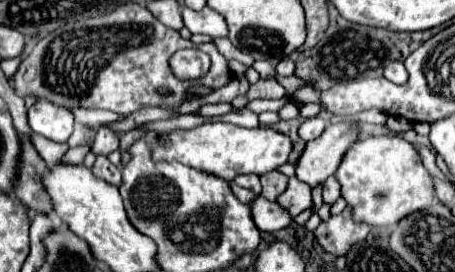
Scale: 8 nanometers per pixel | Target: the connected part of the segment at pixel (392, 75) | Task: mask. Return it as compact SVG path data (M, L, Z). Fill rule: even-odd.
M394 61L394 63L388 63L388 67L384 67L384 77L392 83L406 83L408 71L402 61Z

